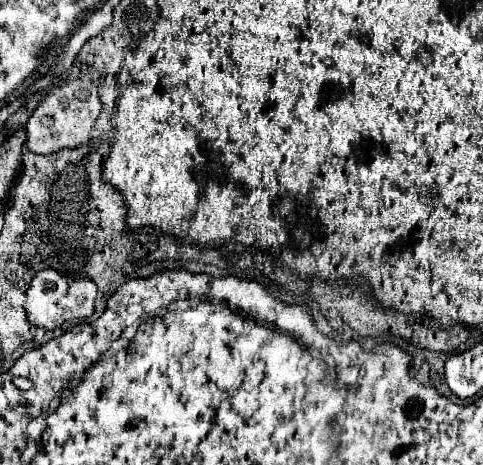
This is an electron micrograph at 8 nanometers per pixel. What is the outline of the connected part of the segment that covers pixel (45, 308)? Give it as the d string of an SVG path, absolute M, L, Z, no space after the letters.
M46 268L32 278L24 308L32 324L54 330L54 328L60 328L64 322L88 318L94 312L94 298L96 298L96 284L90 278L72 278L52 268Z

